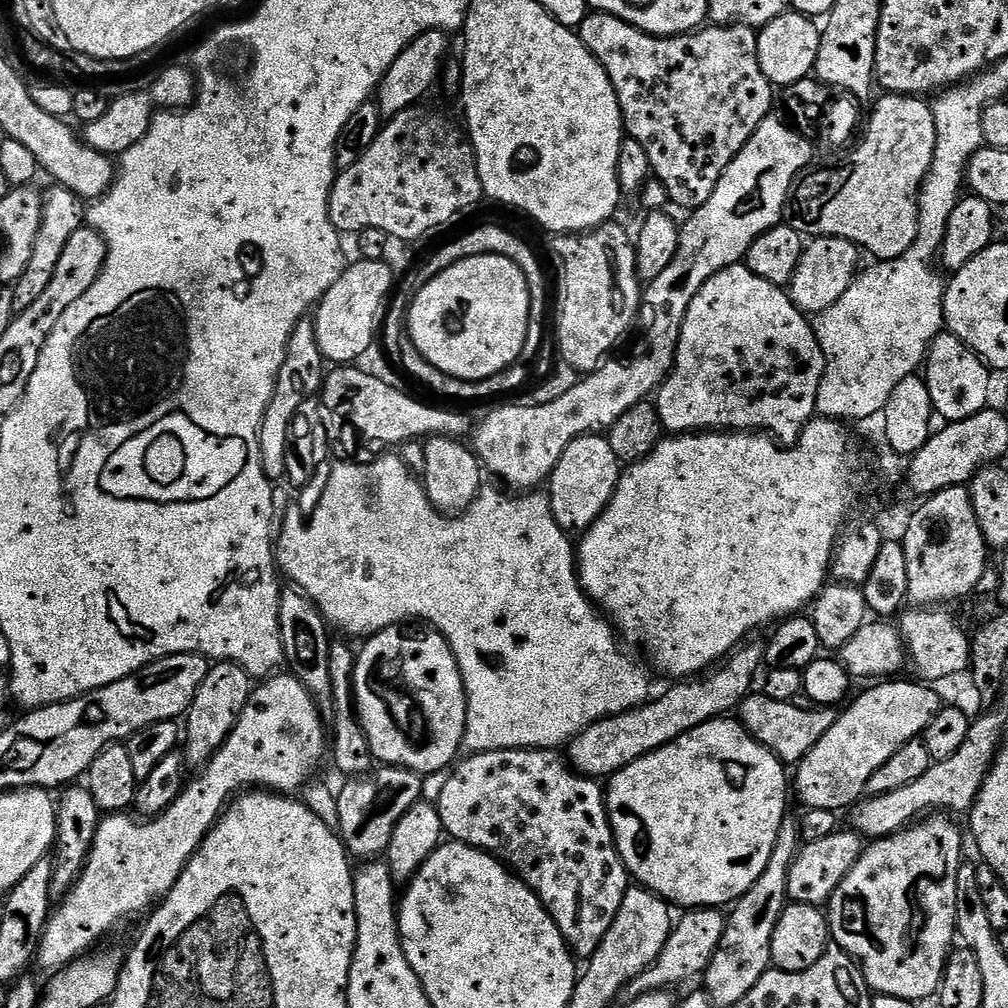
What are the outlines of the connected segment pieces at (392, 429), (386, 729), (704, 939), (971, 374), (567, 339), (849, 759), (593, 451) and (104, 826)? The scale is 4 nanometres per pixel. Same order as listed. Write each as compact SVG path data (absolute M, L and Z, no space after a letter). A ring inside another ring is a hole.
M336 366L325 375L322 389L322 403L325 409L330 407L348 408L352 411L356 424L364 429L368 436L383 440L388 445L398 446L407 440L416 440L419 436L451 436L468 438L474 432L474 420L464 412L447 412L444 408L435 408L432 404L423 404L386 382L368 374L362 374L355 366ZM468 436L468 437L464 437Z
M405 622L403 624L392 624L386 630L378 632L374 636L367 637L367 639L363 641L363 644L364 649L359 649L356 658L356 669L354 670L354 678L352 679L352 689L356 695L356 713L360 719L362 730L370 742L370 750L372 751L373 757L375 757L381 765L391 766L393 768L409 768L421 774L445 771L445 769L461 755L462 745L464 743L464 731L466 730L466 714L468 713L468 699L464 693L464 679L460 673L458 662L446 642L446 638L441 632L436 631L436 629L431 626L413 626L411 623Z
M715 908L688 910L684 916L675 921L670 938L662 950L660 957L649 966L638 978L634 978L626 989L629 997L645 996L647 992L662 992L675 989L675 984L684 984L687 980L699 977L708 969L718 946L722 942L722 934L726 923L723 911Z
M947 330L934 338L928 348L926 379L932 407L941 421L965 420L987 408L986 390L989 389L990 369L975 352L970 351L960 339Z
M617 222L603 224L601 228L593 228L590 232L579 234L560 234L555 237L556 256L564 263L564 293L560 296L560 317L556 320L556 340L560 343L560 357L563 363L574 366L574 370L581 374L591 374L601 367L600 364L612 352L612 347L627 334L632 328L632 323L636 320L640 308L642 312L642 281L636 272L636 246L633 237L628 237L628 232Z
M888 678L883 682L873 683L876 684L873 688L866 689L856 701L853 699L843 709L844 713L841 711L837 715L834 726L830 726L830 730L826 730L826 734L822 734L822 738L818 738L818 746L814 746L814 750L810 750L810 754L806 754L801 758L800 763L795 765L794 792L795 795L796 792L800 795L805 809L817 808L835 813L839 813L840 808L851 809L865 795L866 782L870 782L873 774L896 751L902 750L902 746L906 746L906 742L917 739L923 734L929 722L939 714L942 701L940 701L939 694L932 689L935 687L924 682L917 682L915 679L912 679L913 681L904 679Z
M589 434L574 438L558 466L554 466L546 481L546 492L554 518L558 526L569 534L583 534L604 513L622 475L622 465L618 454L610 447L607 435Z
M277 674L257 683L252 689L248 705L242 710L234 730L228 735L224 745L216 751L202 770L195 773L196 777L193 780L191 777L185 783L180 797L162 815L137 818L132 814L108 814L101 819L98 834L94 834L94 846L90 850L78 882L67 896L55 905L52 915L48 918L48 925L44 927L44 937L40 940L40 949L36 951L35 963L40 964L41 970L48 972L47 974L60 972L81 956L89 955L99 945L96 943L103 936L110 935L123 920L132 920L140 915L143 917L149 909L159 905L174 886L174 882L178 882L182 870L198 850L205 834L216 825L220 813L229 801L245 790L255 788L277 794L299 793L311 781L308 779L312 776L312 768L318 767L326 760L329 748L330 736L320 709L316 707L306 686L302 686L297 676Z

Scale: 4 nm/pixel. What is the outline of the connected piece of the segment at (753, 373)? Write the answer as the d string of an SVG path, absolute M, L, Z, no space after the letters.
M739 263L714 274L714 278L710 278L710 282L706 282L706 286L702 286L702 290L698 290L694 302L690 302L690 310L686 310L686 318L678 342L676 363L673 364L667 380L660 385L654 396L656 413L660 416L663 431L668 434L691 434L713 430L763 432L771 434L781 445L791 446L799 440L804 432L804 427L817 415L816 399L823 373L824 355L822 354L822 346L816 337L813 321L796 307L791 295L781 285L766 282L766 278L758 278L758 274L754 274L743 263Z

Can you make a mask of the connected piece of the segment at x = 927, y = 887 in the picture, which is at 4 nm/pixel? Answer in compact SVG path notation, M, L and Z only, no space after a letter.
M928 814L916 821L915 824L909 824L900 832L886 837L885 840L871 841L865 847L863 854L854 862L850 874L842 878L838 890L834 890L831 900L826 905L826 915L828 917L828 926L831 939L835 947L848 953L857 964L860 965L860 971L863 972L865 980L868 982L869 989L873 993L886 996L897 996L903 1000L919 1002L927 996L935 997L940 990L940 981L943 978L944 967L947 964L949 953L953 951L953 942L957 939L956 918L955 918L955 895L957 893L957 877L960 863L964 855L964 840L960 837L960 832L956 829L956 824L951 815L948 814Z

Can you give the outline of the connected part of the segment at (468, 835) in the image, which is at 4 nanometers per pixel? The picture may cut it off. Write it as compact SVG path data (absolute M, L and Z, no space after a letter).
M515 748L514 750L477 752L464 759L461 759L448 772L446 786L442 786L442 794L434 801L438 814L442 818L442 826L445 833L455 843L468 844L471 848L489 852L501 864L511 869L515 875L520 877L520 881L542 902L542 906L548 911L550 918L558 926L562 938L568 943L569 949L577 957L581 956L580 958L592 956L594 950L598 950L598 946L602 946L602 938L606 938L606 930L610 930L610 922L614 922L614 918L622 906L622 898L626 894L628 887L630 887L630 877L616 849L616 836L612 832L612 823L608 817L605 785L599 779L580 775L579 772L569 767L565 757L559 751L546 748Z

